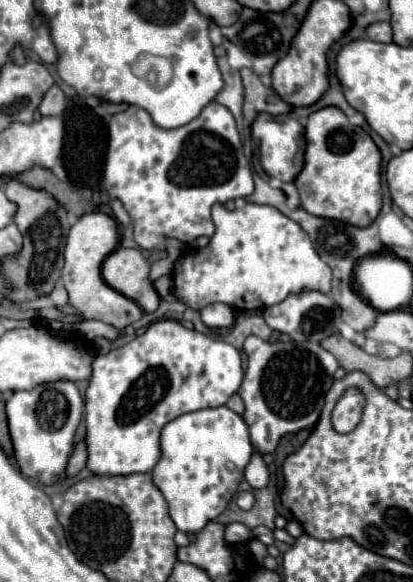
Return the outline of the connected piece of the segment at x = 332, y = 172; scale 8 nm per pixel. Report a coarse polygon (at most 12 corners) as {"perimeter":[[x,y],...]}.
{"perimeter":[[339,108],[305,126],[301,206],[371,226],[381,152]]}

